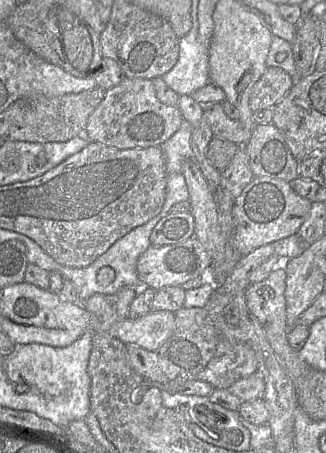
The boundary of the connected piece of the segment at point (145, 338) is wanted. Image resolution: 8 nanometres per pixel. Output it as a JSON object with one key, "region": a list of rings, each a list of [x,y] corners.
{"region":[[[153,311],[137,318],[126,318],[114,325],[110,333],[125,344],[135,344],[157,351],[174,329],[175,312]]]}

